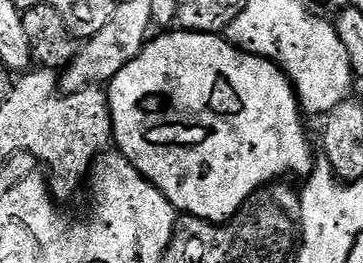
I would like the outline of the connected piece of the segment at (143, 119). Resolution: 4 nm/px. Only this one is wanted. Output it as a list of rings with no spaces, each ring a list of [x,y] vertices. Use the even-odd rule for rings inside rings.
[[[179,31],[176,34],[175,32],[160,34],[157,40],[156,37],[149,39],[140,53],[110,82],[112,92],[110,91],[108,97],[109,107],[112,110],[114,144],[120,155],[125,156],[176,207],[177,213],[197,216],[200,220],[209,220],[212,224],[223,224],[239,216],[257,192],[271,185],[277,178],[284,178],[287,172],[293,172],[301,178],[309,177],[313,167],[314,151],[312,152],[312,144],[304,133],[306,120],[302,115],[297,89],[283,67],[266,57],[244,51],[231,39],[215,32]]]

